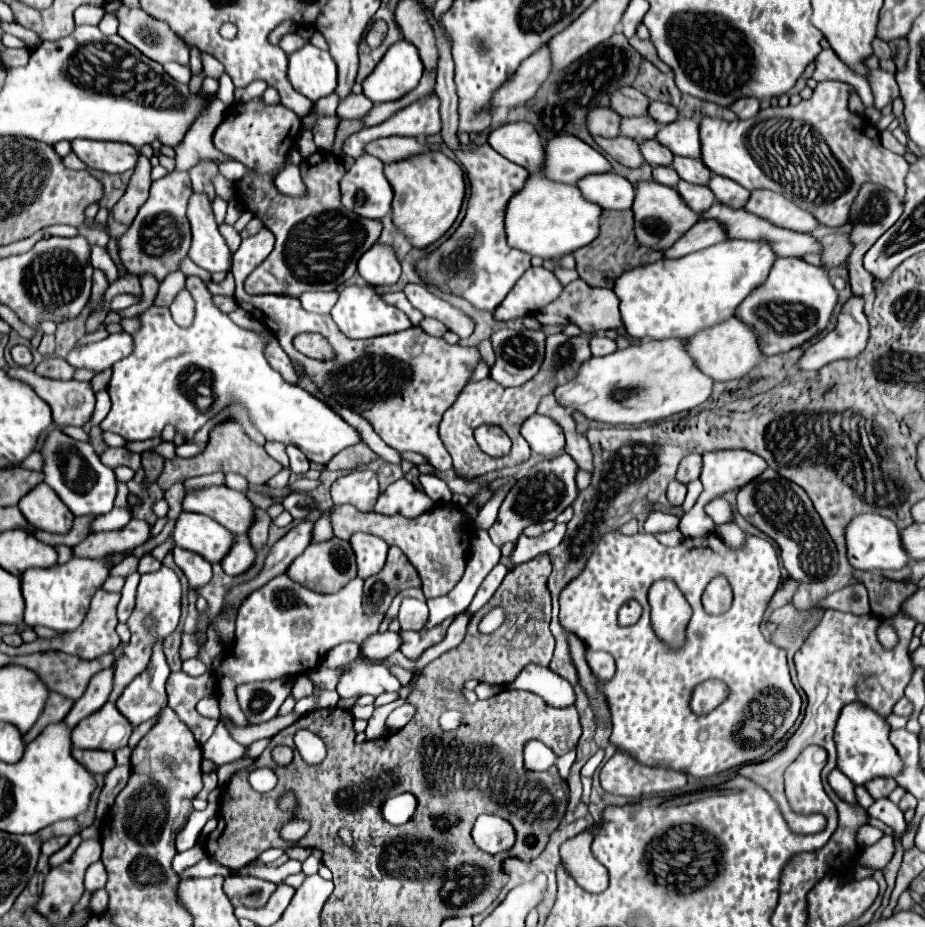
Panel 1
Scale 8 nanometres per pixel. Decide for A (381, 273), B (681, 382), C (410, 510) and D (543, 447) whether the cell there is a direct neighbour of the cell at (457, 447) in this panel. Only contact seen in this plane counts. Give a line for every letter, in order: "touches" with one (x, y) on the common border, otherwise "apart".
A: apart
B: touches (574, 376)
C: apart
D: touches (522, 434)

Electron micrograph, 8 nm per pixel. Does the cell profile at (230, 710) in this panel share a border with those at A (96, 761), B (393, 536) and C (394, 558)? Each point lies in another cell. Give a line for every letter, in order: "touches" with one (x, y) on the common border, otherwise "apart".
A: apart
B: apart
C: touches (362, 602)

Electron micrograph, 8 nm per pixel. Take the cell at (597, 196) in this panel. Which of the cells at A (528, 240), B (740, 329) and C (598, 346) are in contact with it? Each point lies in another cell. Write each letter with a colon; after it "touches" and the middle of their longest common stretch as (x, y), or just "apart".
A: touches (588, 199)
B: apart
C: apart

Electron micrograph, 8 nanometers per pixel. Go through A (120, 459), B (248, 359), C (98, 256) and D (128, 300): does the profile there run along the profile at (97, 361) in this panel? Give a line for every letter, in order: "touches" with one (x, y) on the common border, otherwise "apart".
A: apart
B: touches (125, 355)
C: apart
D: apart

